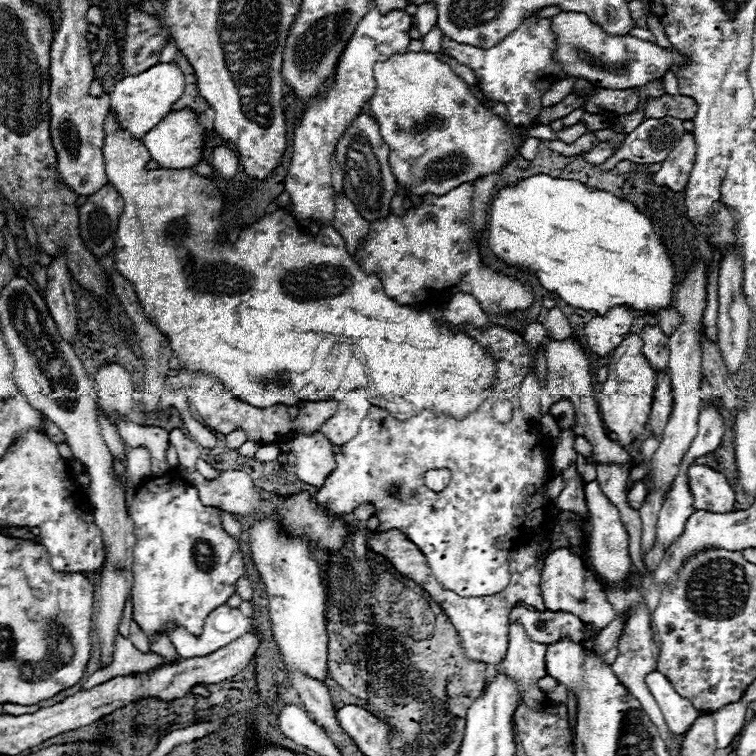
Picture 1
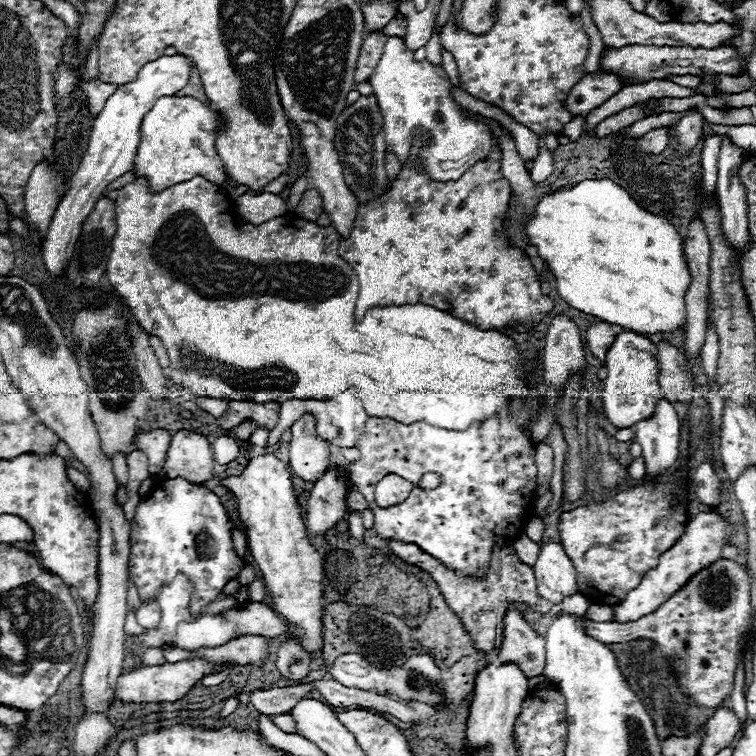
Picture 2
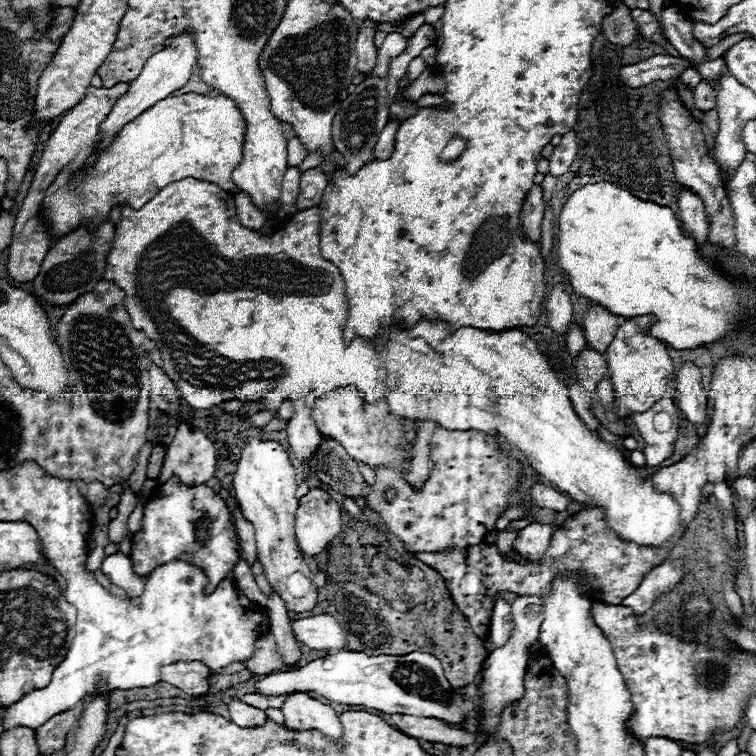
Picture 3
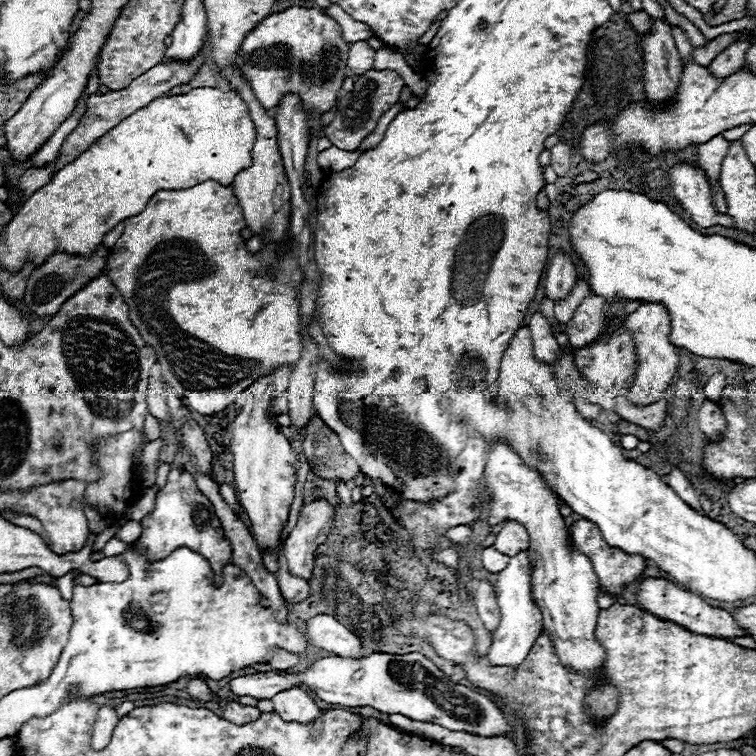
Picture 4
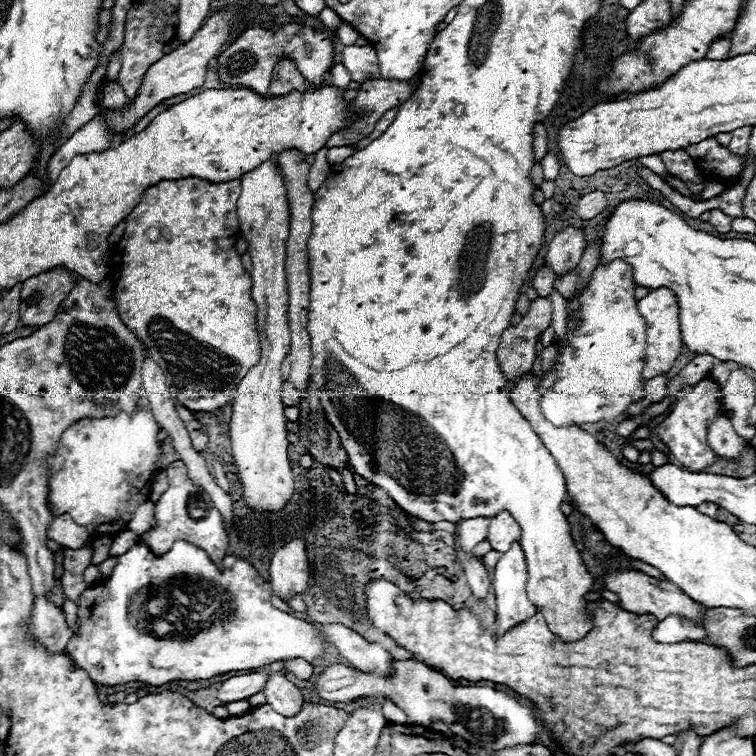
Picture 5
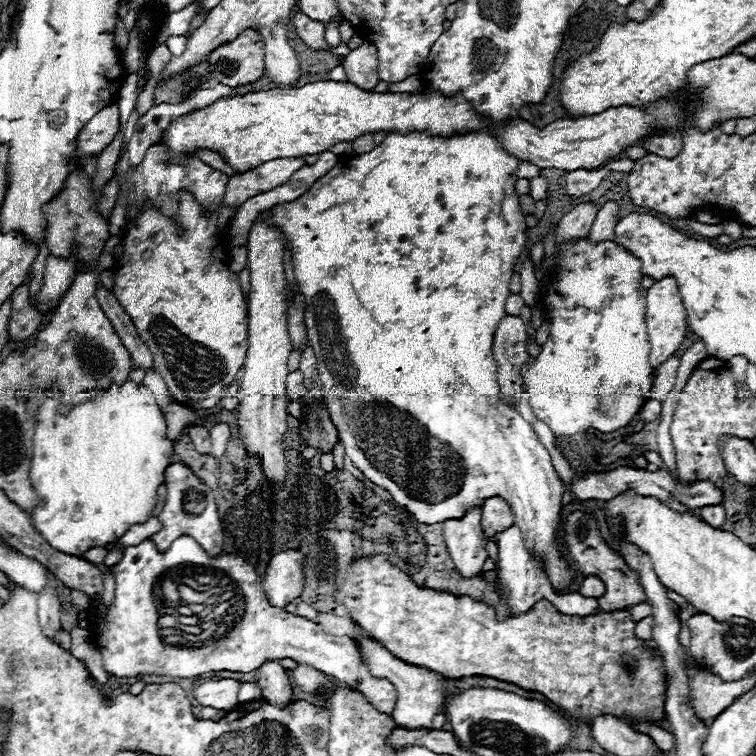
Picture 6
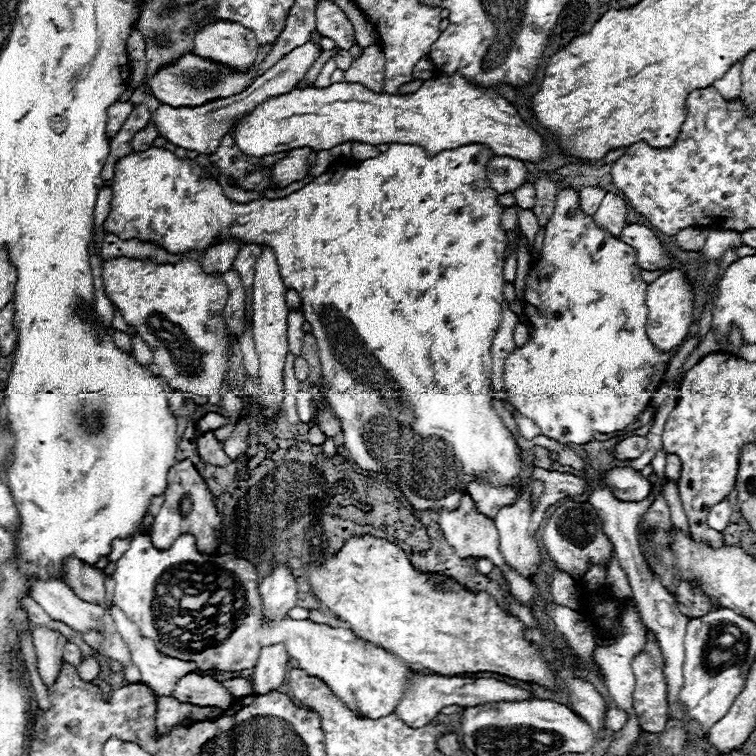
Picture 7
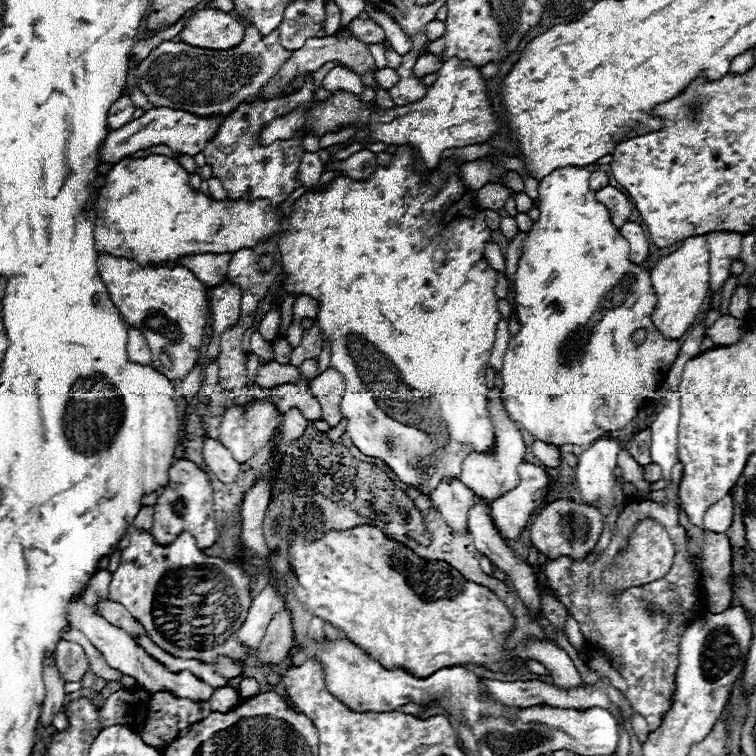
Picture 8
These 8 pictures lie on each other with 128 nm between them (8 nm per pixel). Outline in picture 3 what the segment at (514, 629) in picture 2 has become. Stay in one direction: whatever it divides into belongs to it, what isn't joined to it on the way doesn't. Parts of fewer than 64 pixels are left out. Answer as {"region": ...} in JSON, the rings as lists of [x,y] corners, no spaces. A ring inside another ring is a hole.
{"region":[[[496,596],[494,608],[492,608],[492,618],[488,626],[488,638],[490,638],[490,648],[502,646],[512,630],[512,616],[510,616],[510,604]]]}

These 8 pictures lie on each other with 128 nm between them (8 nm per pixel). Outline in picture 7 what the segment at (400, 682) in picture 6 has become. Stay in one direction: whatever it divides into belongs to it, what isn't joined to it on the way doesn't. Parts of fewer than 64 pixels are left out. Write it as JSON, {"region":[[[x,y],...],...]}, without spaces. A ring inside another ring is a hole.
{"region":[[[418,672],[418,676],[414,676],[414,682],[408,686],[404,698],[400,700],[400,704],[396,706],[396,714],[412,728],[420,728],[426,726],[428,722],[434,720],[434,716],[440,714],[440,710],[444,706],[450,704],[458,704],[458,706],[478,706],[478,704],[488,704],[488,702],[522,702],[522,700],[532,700],[536,698],[532,692],[514,686],[514,684],[506,684],[494,678],[462,678],[462,676],[438,676],[438,674],[430,674],[424,676],[424,672]]]}

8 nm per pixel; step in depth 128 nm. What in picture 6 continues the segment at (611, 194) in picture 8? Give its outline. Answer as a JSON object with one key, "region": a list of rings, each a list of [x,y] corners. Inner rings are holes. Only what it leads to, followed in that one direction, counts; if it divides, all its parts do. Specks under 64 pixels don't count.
{"region":[[[608,200],[600,210],[598,210],[598,216],[592,224],[592,230],[590,230],[590,238],[594,242],[602,242],[602,240],[612,240],[614,238],[614,228],[620,220],[618,216],[618,204]]]}

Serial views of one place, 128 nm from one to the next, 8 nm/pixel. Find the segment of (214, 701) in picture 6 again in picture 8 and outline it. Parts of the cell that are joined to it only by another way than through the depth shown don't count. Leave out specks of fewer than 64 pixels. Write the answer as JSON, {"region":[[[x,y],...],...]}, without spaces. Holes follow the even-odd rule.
{"region":[[[82,598],[72,600],[68,604],[68,624],[72,628],[78,628],[104,656],[106,664],[126,676],[132,676],[138,680],[140,688],[148,694],[156,694],[160,690],[168,690],[170,694],[180,694],[180,698],[192,698],[192,700],[208,700],[214,692],[212,686],[204,684],[202,680],[198,680],[194,674],[190,672],[170,672],[164,664],[160,664],[158,660],[154,660],[150,654],[146,654],[130,634],[126,634],[124,630],[120,630],[118,626],[112,626],[110,622],[106,622],[102,616],[92,614],[92,610],[88,606],[84,606]]]}

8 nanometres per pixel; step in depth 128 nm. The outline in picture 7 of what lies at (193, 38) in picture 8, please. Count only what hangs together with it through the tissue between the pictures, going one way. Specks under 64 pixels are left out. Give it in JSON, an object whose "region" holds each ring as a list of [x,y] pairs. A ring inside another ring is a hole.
{"region":[[[214,20],[196,32],[194,52],[244,70],[256,58],[256,38],[252,30],[236,22]]]}

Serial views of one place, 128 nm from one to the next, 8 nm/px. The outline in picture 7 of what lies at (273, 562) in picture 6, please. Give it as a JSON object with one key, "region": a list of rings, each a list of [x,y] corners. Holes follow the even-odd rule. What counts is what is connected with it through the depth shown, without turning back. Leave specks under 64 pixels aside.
{"region":[[[286,566],[270,572],[258,586],[262,600],[262,616],[266,624],[278,624],[296,604],[296,580]]]}

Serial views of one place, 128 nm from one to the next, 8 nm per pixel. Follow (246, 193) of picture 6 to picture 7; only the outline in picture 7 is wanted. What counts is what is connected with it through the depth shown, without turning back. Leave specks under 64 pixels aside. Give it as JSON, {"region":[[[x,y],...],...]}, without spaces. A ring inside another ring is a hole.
{"region":[[[296,148],[290,152],[288,158],[278,160],[274,164],[272,170],[272,178],[280,184],[280,186],[288,186],[296,180],[302,180],[308,174],[308,154],[312,150],[310,148]]]}

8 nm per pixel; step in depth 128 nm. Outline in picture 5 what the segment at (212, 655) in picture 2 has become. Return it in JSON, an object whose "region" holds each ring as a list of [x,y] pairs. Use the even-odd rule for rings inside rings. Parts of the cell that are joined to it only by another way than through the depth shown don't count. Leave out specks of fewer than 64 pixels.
{"region":[[[304,658],[286,660],[286,670],[292,672],[294,676],[312,676],[314,674],[314,666]]]}

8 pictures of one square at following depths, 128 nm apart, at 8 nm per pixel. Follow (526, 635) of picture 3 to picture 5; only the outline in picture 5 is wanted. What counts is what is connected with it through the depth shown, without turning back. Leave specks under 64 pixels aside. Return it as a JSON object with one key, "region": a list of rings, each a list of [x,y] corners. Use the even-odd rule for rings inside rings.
{"region":[[[512,542],[510,550],[502,554],[494,568],[492,588],[496,596],[496,616],[498,616],[498,632],[504,634],[508,628],[516,626],[530,618],[536,608],[528,600],[526,592],[528,582],[528,566],[526,556],[518,542]]]}

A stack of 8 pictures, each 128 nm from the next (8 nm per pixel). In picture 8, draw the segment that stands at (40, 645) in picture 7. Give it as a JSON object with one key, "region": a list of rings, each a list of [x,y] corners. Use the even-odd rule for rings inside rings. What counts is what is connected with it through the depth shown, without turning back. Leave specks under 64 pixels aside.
{"region":[[[54,658],[46,664],[44,670],[44,684],[46,684],[46,696],[42,702],[42,712],[40,712],[40,724],[44,728],[52,726],[52,720],[58,712],[62,712],[64,702],[66,702],[66,692],[64,692],[64,680],[58,676],[58,670],[54,666]]]}

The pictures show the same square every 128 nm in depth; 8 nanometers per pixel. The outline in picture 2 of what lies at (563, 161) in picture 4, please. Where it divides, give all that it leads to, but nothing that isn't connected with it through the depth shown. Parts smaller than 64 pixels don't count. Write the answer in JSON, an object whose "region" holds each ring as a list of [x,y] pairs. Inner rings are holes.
{"region":[[[576,116],[572,122],[568,122],[568,126],[564,126],[562,134],[570,140],[570,142],[576,142],[582,134],[582,116]]]}

